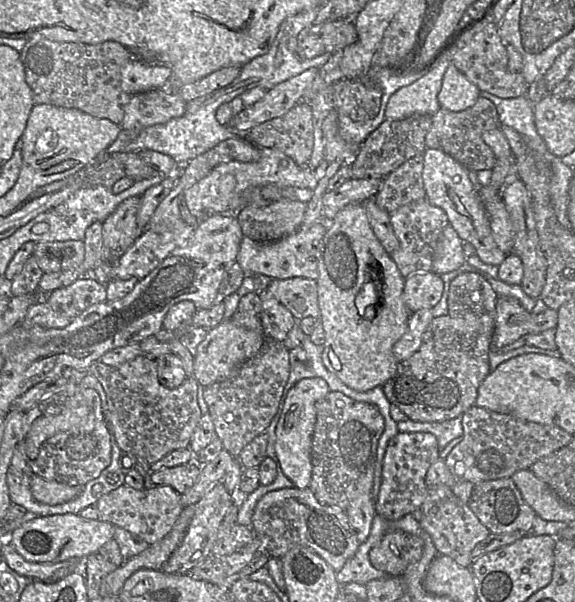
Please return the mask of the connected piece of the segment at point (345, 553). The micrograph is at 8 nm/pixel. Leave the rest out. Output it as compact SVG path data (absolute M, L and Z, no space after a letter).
M285 488L264 495L255 507L252 528L256 536L265 540L272 558L281 560L291 549L305 546L314 550L335 572L343 568L360 546L344 509L321 504L309 488Z

